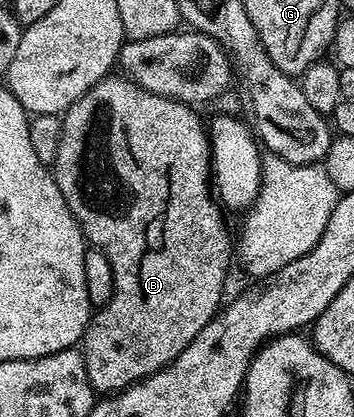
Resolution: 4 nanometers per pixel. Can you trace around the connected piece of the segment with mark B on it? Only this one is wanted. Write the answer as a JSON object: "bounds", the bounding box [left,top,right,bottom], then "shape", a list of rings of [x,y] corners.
{"bounds":[50,75,234,394],"shape":[[[109,75],[97,81],[95,85],[91,85],[63,114],[64,122],[60,125],[60,138],[56,141],[56,158],[50,161],[50,172],[58,183],[58,191],[62,191],[62,199],[66,199],[66,207],[70,207],[78,227],[83,231],[85,242],[93,249],[100,249],[102,255],[110,259],[110,271],[114,271],[114,295],[110,303],[93,312],[82,338],[86,375],[97,394],[118,393],[121,389],[127,389],[129,385],[135,385],[137,381],[146,379],[157,373],[159,369],[167,367],[196,338],[198,331],[202,331],[202,327],[212,322],[212,318],[220,312],[222,302],[225,300],[224,284],[228,281],[228,264],[234,261],[234,237],[224,230],[223,215],[225,214],[210,184],[214,177],[210,133],[205,122],[203,125],[196,113],[199,112],[193,106],[144,90],[142,86],[136,85],[124,75]]]}

